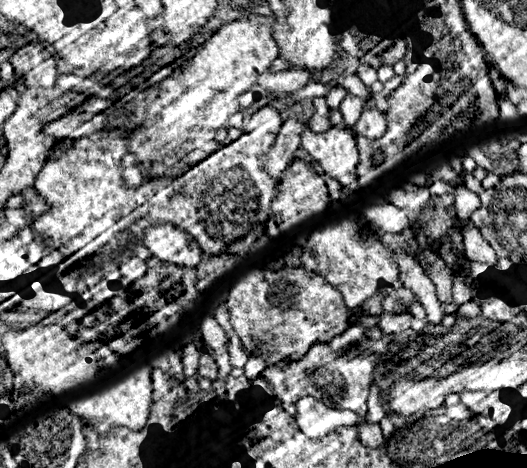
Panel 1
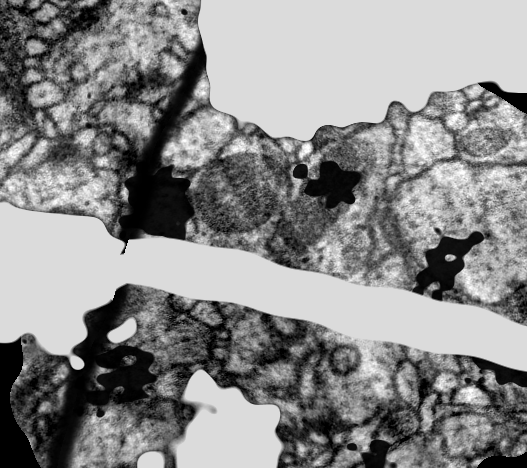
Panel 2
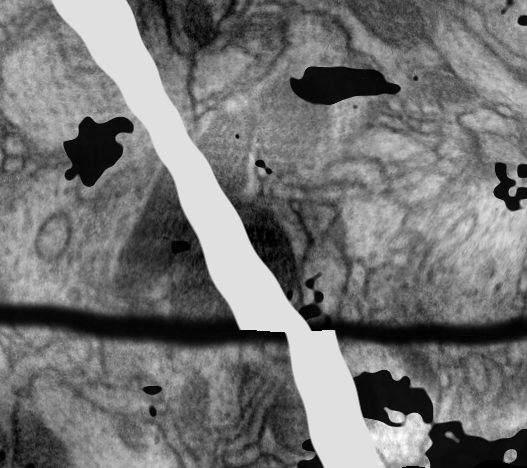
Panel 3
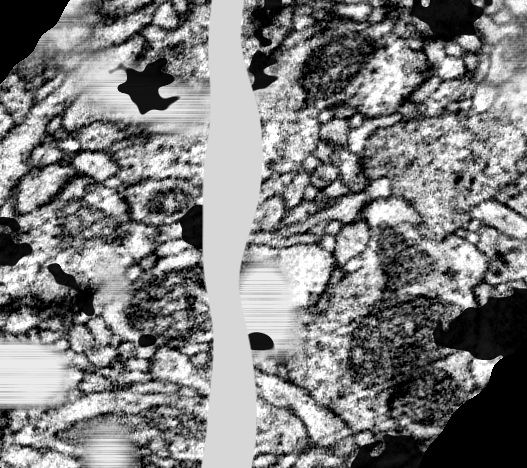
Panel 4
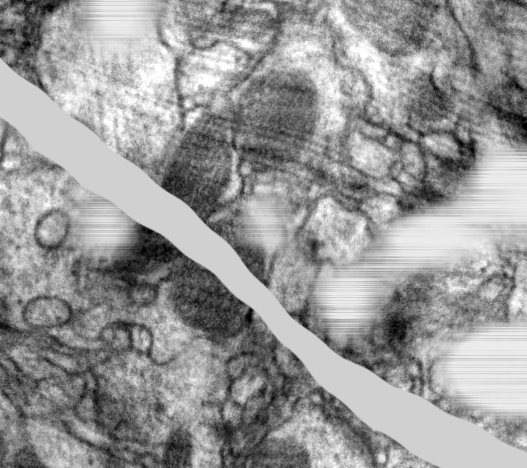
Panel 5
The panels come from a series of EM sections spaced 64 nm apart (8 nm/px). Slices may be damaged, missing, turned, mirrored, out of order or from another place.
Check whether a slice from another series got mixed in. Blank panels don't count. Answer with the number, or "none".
4

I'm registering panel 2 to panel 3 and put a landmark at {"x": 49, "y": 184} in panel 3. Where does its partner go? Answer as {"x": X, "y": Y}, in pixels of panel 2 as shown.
{"x": 389, "y": 349}

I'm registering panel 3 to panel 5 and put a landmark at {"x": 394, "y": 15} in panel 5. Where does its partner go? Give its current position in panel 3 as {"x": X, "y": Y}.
{"x": 403, "y": 10}

